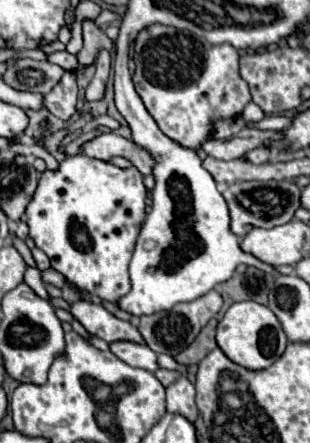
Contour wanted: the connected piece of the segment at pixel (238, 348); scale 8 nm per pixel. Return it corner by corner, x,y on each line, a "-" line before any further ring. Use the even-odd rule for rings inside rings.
236,302
228,308
224,318
218,322
218,334
216,342
222,348
222,352
236,364
248,368
248,370
264,370
272,366
280,356
284,354
288,346
288,338
274,316
274,312
268,306
256,304
256,302

